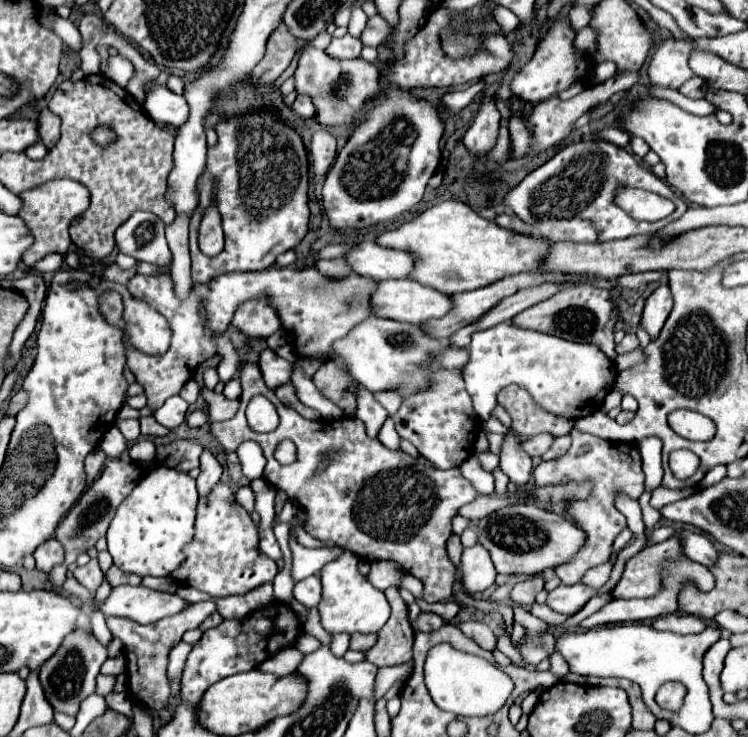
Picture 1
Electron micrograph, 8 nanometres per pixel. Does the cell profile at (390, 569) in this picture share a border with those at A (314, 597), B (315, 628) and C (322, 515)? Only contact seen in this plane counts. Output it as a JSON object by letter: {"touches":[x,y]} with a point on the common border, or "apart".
{"A":"apart","B":"apart","C":{"touches":[390,560]}}

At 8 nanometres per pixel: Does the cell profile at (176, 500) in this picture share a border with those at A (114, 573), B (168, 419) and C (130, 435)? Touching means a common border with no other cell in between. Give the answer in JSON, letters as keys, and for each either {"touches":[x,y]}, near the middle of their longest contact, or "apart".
{"A":{"touches":[127,572]},"B":"apart","C":"apart"}

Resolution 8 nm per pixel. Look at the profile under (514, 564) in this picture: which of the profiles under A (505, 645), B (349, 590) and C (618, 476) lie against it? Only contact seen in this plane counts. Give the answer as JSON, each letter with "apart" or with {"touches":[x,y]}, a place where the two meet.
{"A":"apart","B":"apart","C":{"touches":[585,538]}}

